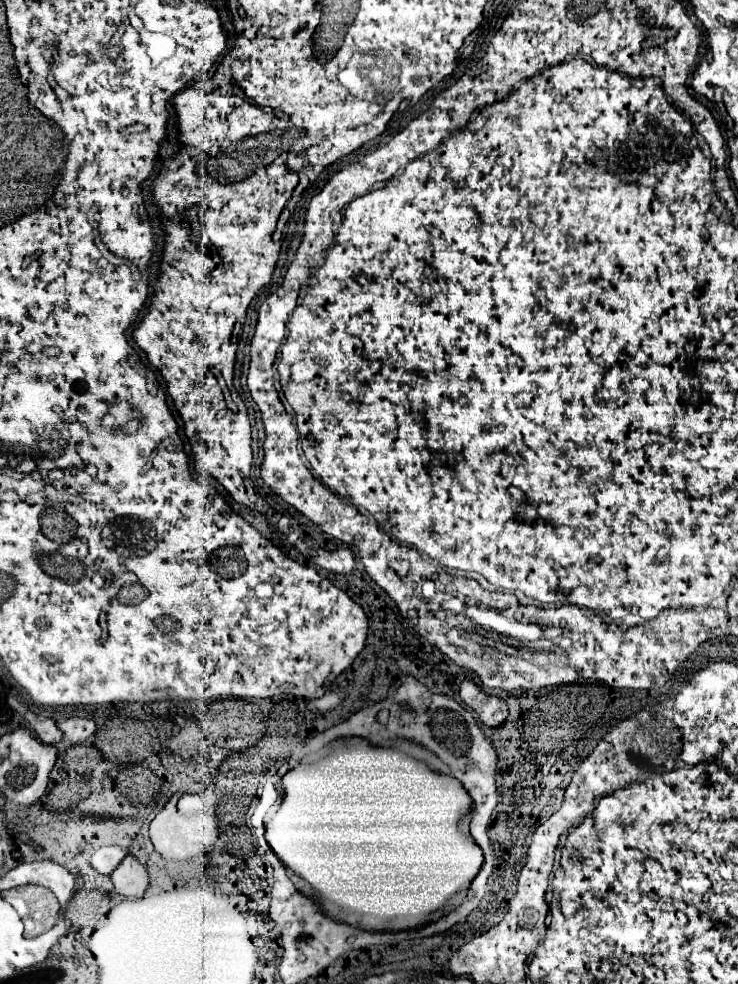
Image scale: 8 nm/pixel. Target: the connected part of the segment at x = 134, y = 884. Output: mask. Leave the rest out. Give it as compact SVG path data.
M130 854L118 864L118 868L110 874L110 878L114 882L116 892L128 898L142 898L150 882L148 870Z

